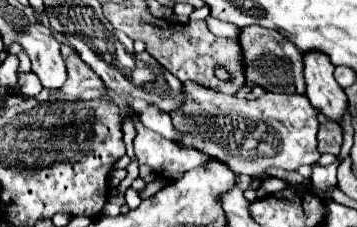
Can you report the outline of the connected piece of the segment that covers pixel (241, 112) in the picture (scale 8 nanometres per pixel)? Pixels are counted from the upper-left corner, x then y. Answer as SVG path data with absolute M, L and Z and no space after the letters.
M184 84L188 100L180 112L172 112L172 122L180 132L184 132L184 138L180 144L188 144L192 148L198 148L210 158L218 158L220 162L228 164L238 174L264 174L268 168L284 168L284 170L298 170L304 164L312 164L312 182L314 188L326 192L328 186L336 184L336 168L338 164L320 166L314 162L320 158L320 152L316 150L316 132L318 132L318 114L316 108L312 108L310 100L304 94L274 94L264 92L264 96L254 100L244 100L236 96L218 94L212 90L206 90L198 84Z

